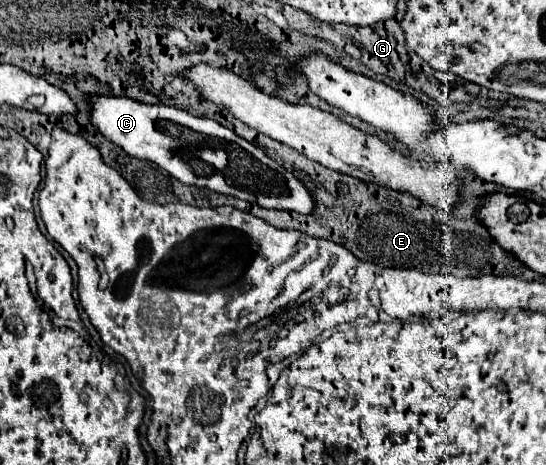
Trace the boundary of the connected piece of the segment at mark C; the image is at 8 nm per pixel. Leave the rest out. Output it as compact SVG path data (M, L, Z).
M94 97L90 103L92 123L106 139L120 145L128 155L160 165L186 185L206 187L264 209L298 211L302 215L314 211L314 197L298 177L214 119L194 117L168 105L144 105L128 97Z

